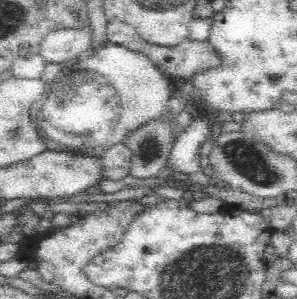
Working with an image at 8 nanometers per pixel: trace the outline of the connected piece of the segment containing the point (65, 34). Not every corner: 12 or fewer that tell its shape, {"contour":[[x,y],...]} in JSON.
{"contour":[[85,27],[55,30],[40,45],[48,63],[85,53],[95,41]]}

